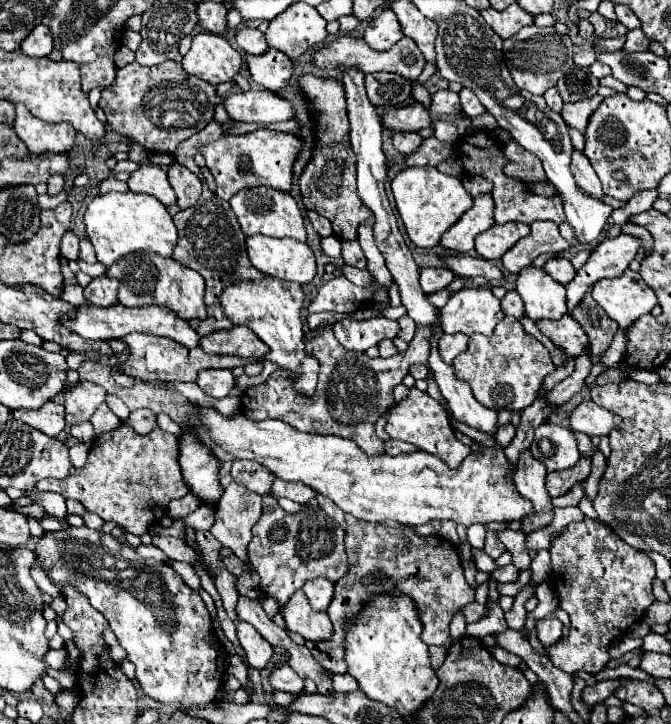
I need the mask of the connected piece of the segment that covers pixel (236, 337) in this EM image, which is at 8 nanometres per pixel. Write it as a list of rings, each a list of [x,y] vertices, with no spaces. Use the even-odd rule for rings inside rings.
[[[232,326],[228,330],[216,330],[200,338],[200,348],[206,354],[232,354],[264,358],[268,354],[266,344],[246,326]]]

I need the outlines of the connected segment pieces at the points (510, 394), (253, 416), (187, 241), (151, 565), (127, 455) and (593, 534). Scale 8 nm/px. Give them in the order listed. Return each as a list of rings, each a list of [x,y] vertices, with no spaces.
[[[506,316],[498,322],[492,336],[470,336],[468,348],[454,358],[458,378],[466,380],[474,398],[490,410],[524,410],[538,394],[542,380],[554,370],[550,352],[534,336],[526,334],[516,318]]]
[[[328,326],[320,332],[320,336],[306,342],[306,354],[314,356],[320,364],[316,392],[312,396],[298,394],[292,386],[294,374],[286,374],[286,370],[276,370],[270,374],[266,384],[244,390],[242,412],[250,420],[276,418],[276,420],[290,422],[290,426],[296,426],[300,432],[336,434],[342,438],[350,438],[358,444],[358,448],[364,454],[382,456],[384,440],[376,436],[374,424],[394,404],[392,390],[408,374],[408,368],[416,362],[428,362],[428,354],[430,354],[428,338],[430,338],[430,330],[420,328],[416,330],[416,336],[410,342],[406,354],[372,360],[364,352],[344,350],[334,338],[332,326]]]
[[[204,182],[202,185],[203,192],[198,202],[186,210],[180,210],[174,216],[174,224],[178,228],[178,246],[174,248],[172,258],[180,262],[182,266],[188,266],[204,276],[206,280],[204,300],[210,306],[210,304],[218,304],[218,296],[228,284],[234,284],[240,280],[264,278],[266,274],[260,274],[250,264],[246,254],[246,236],[242,234],[230,204],[222,202],[216,194],[212,194]]]
[[[70,526],[66,532],[46,532],[36,544],[36,558],[56,584],[70,584],[78,588],[84,596],[88,596],[90,604],[104,614],[118,642],[128,652],[128,660],[136,666],[138,684],[152,700],[178,708],[204,708],[218,698],[218,690],[222,688],[226,672],[228,652],[222,644],[218,646],[210,614],[200,594],[190,590],[170,564],[156,562],[152,558],[142,560],[134,548],[118,542],[110,534],[102,534],[86,526]]]
[[[120,424],[120,428],[98,436],[96,444],[92,444],[90,448],[86,466],[70,468],[70,474],[62,480],[40,480],[34,484],[32,492],[56,492],[64,498],[74,498],[82,502],[86,510],[98,514],[104,522],[116,522],[126,532],[134,536],[142,536],[150,524],[158,522],[166,514],[168,502],[172,498],[182,498],[190,490],[182,480],[182,472],[178,466],[178,438],[174,434],[156,428],[152,434],[142,438],[134,434],[134,430],[130,430],[128,424]]]
[[[588,518],[568,524],[566,530],[552,540],[550,556],[554,592],[560,600],[560,608],[570,616],[570,632],[548,649],[550,660],[570,674],[578,670],[596,674],[610,660],[608,648],[620,640],[654,602],[654,562],[614,536],[604,524]]]

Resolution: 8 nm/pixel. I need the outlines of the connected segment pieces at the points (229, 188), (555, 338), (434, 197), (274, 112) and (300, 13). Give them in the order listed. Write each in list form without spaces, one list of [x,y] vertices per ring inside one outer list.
[[[260,128],[242,136],[224,134],[220,140],[202,146],[200,154],[206,158],[206,166],[216,178],[216,194],[222,200],[230,200],[242,188],[254,186],[270,186],[276,190],[290,192],[292,184],[292,164],[298,156],[302,142],[294,134],[276,132],[268,128]]]
[[[564,314],[560,320],[540,320],[538,328],[556,346],[562,346],[562,350],[566,350],[568,358],[578,358],[580,354],[590,350],[586,332],[570,314]]]
[[[406,168],[392,180],[392,194],[408,238],[420,248],[438,246],[442,234],[450,230],[468,208],[472,208],[472,196],[464,190],[462,180],[442,174],[436,168]]]
[[[248,90],[236,92],[222,100],[224,110],[234,122],[256,122],[256,124],[272,124],[292,120],[292,106],[268,90]]]
[[[298,2],[278,14],[278,18],[270,22],[264,36],[270,48],[276,48],[290,60],[296,60],[308,48],[324,42],[328,32],[326,20],[316,12],[316,8]]]

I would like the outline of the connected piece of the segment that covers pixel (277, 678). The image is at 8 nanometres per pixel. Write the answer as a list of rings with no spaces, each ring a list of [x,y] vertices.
[[[280,664],[270,672],[270,686],[274,690],[284,690],[284,692],[290,692],[290,694],[298,694],[304,688],[304,680],[288,664]]]

